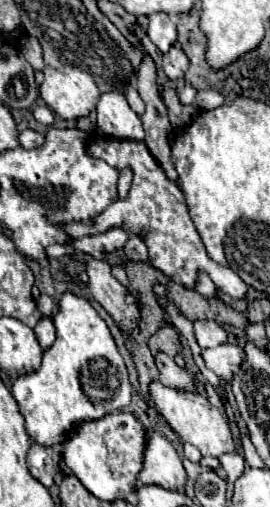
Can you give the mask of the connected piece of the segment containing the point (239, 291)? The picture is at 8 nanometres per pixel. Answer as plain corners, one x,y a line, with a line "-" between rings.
92,134
90,142
86,144
86,152
94,158
108,162
118,172
124,170
124,168
130,168
132,170
132,184
130,184
130,192
124,200
116,198
104,212
96,214
94,218
86,220
86,222
66,222
66,224
62,224
62,230
72,240
80,240
84,236
108,232
112,228
124,228
128,234
142,236
146,246
148,246
152,266
156,270
160,270
162,274
166,274
168,278
180,282
184,288
196,290
198,274
204,272
230,298
234,298
234,300
246,298
248,286
240,280
240,276
234,270
228,270
228,266
216,264
206,254
204,242
202,242
202,238
200,238
200,234
198,234
198,230
196,230
196,226
194,226
194,222
188,214
188,206
184,206
182,190
172,180
168,180
164,168
156,162
156,158
150,154
150,150
144,142
118,140
118,138
106,138
106,136

